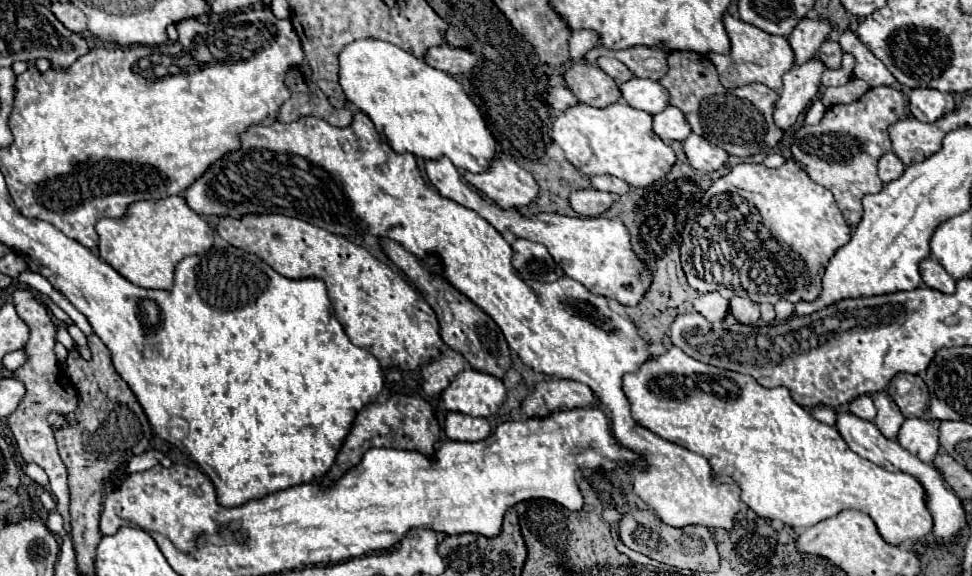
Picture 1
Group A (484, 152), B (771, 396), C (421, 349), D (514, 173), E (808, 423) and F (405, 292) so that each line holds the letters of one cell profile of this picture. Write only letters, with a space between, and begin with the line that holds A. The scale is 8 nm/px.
A
B E
C F
D

